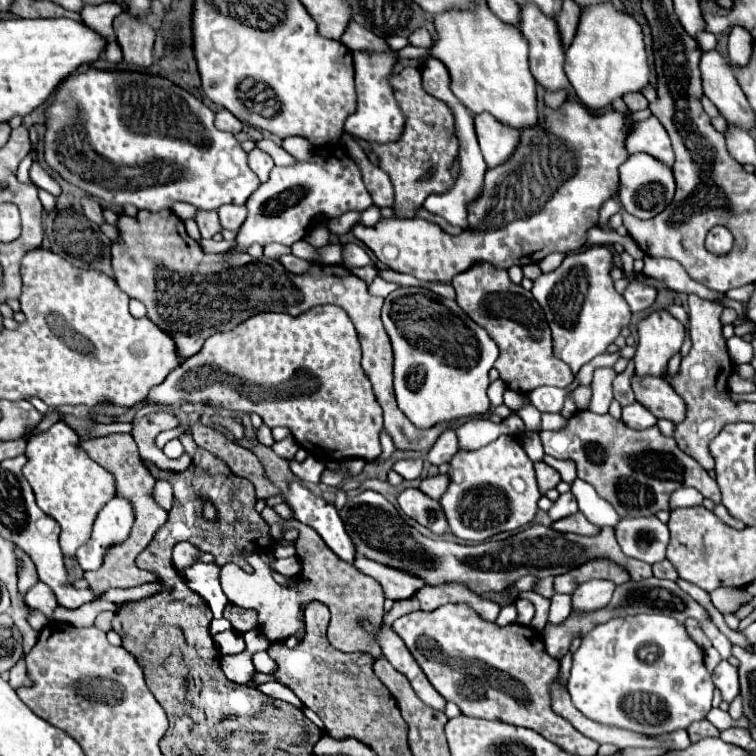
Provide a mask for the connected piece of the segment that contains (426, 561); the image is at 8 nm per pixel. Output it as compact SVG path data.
M365 490L349 498L339 514L359 554L389 566L411 570L413 574L419 574L425 580L425 584L441 584L455 580L467 584L477 594L485 594L491 590L503 590L511 582L523 576L533 576L533 578L557 576L575 566L581 566L581 562L585 560L599 556L607 556L619 562L621 566L627 566L633 580L643 580L651 576L649 564L639 562L635 558L627 558L619 550L613 528L603 528L597 536L577 536L577 534L561 534L547 526L533 524L531 528L521 530L505 540L485 540L475 546L461 546L455 542L425 538L421 532L417 532L399 516L395 506L383 494L375 490Z

